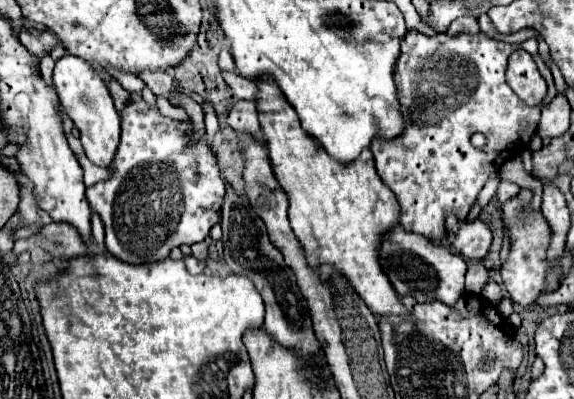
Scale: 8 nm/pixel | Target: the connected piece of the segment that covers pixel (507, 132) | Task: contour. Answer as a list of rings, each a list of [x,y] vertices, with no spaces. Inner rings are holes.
[[[416,30],[408,32],[402,40],[400,58],[396,60],[394,80],[404,130],[392,140],[374,138],[376,170],[398,198],[400,224],[430,240],[442,240],[446,236],[444,216],[454,210],[458,218],[466,218],[486,180],[508,158],[520,156],[528,148],[538,128],[540,110],[556,96],[556,86],[538,54],[538,42],[534,38],[522,44],[506,44],[482,32],[476,36],[426,36]],[[520,48],[534,58],[548,84],[546,98],[536,106],[528,106],[506,86],[508,58]],[[476,132],[486,136],[484,148],[472,146],[470,136]]]

